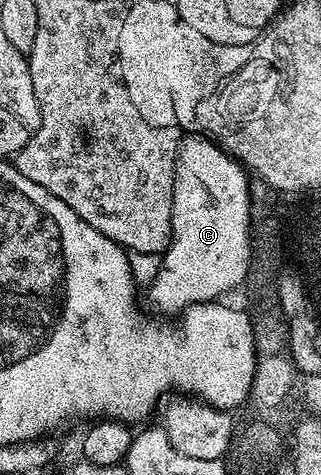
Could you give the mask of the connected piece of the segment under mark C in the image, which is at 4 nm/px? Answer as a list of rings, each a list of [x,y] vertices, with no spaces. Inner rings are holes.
[[[186,133],[178,140],[172,233],[162,256],[162,268],[148,284],[150,303],[162,317],[178,317],[194,303],[208,303],[246,282],[250,261],[251,176],[213,138]]]

